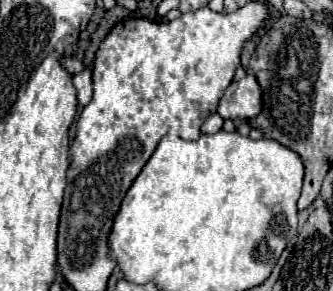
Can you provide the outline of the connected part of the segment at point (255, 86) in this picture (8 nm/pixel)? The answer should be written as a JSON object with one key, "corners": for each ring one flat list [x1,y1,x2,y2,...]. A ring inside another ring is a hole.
{"corners":[[252,70,238,82,232,82,220,98,218,114,230,120,252,120,262,110,262,90]]}

